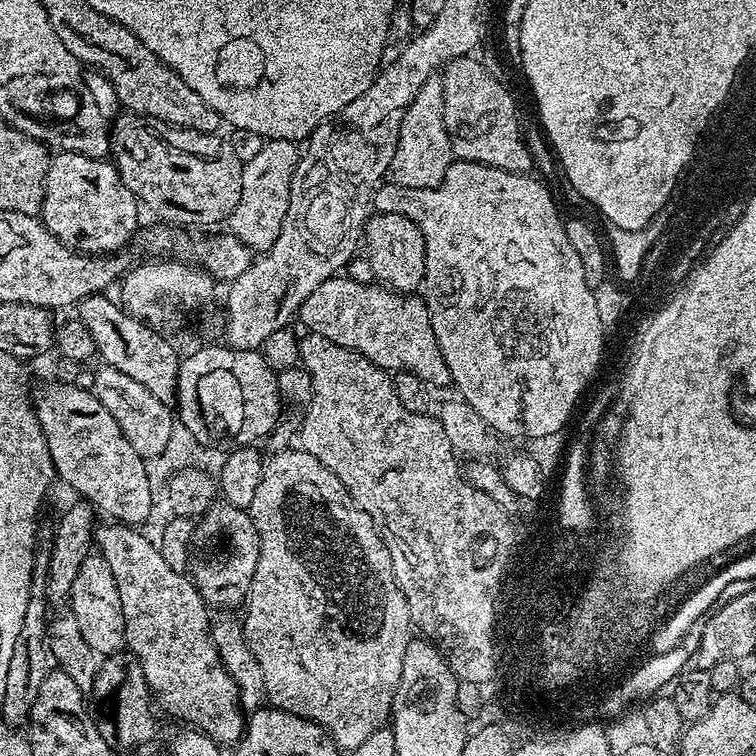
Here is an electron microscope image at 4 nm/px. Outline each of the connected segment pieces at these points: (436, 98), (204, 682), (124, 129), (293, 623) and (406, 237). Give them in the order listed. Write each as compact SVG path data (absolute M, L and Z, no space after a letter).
M432 76L414 94L414 102L404 112L402 126L398 134L398 146L394 150L390 180L402 188L436 188L446 178L446 170L454 163L452 139L448 137L444 121L444 95L442 79Z
M119 522L104 523L97 527L94 540L98 545L99 556L106 566L110 566L114 582L118 582L118 598L122 598L124 615L124 642L127 651L139 654L144 661L144 672L147 672L151 684L155 685L153 692L159 707L185 720L183 723L196 731L205 732L217 744L234 746L244 732L246 716L242 711L238 686L234 678L230 678L222 658L218 658L218 650L212 641L209 605L204 603L191 579L184 572L170 567L159 547L153 541L151 544L140 530Z
M125 111L117 115L110 124L110 160L115 164L125 186L136 195L137 201L145 209L148 207L160 219L158 221L168 226L223 225L232 215L234 206L238 206L238 198L242 198L244 165L242 156L239 156L221 136L215 132L200 133L198 130L182 129L159 121L158 118Z
M295 446L289 452L280 452L277 456L267 457L250 515L260 539L260 549L252 585L248 588L248 598L242 605L242 613L244 612L242 625L246 642L254 658L258 658L258 666L262 666L262 682L267 703L271 707L301 716L304 720L311 720L313 725L323 728L341 750L362 746L362 742L366 742L366 738L370 738L374 730L389 723L392 699L399 679L402 678L402 662L410 639L408 631L413 631L414 628L410 610L406 606L406 598L398 586L392 569L392 549L386 543L381 529L377 528L376 523L370 518L370 514L366 514L366 510L355 504L346 486L322 462L318 462L318 458L314 458L313 454L304 451L300 446Z
M376 212L369 215L364 225L362 248L373 266L376 280L381 285L409 294L415 293L423 285L426 242L422 230L418 230L418 226L410 218L393 212Z

